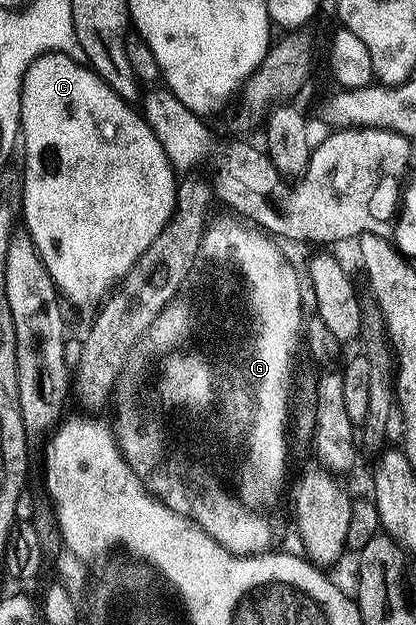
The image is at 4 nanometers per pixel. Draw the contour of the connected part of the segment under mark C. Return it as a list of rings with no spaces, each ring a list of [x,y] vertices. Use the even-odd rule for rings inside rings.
[[[45,55],[34,61],[25,74],[21,93],[20,137],[23,139],[23,150],[25,146],[21,213],[24,229],[27,231],[30,241],[33,242],[42,264],[50,273],[51,280],[57,287],[58,295],[73,306],[94,305],[96,307],[120,283],[126,272],[135,264],[135,260],[139,260],[139,256],[143,256],[143,252],[147,252],[147,248],[151,248],[151,240],[155,240],[159,236],[159,232],[163,232],[167,220],[173,216],[179,178],[175,173],[175,167],[169,163],[167,152],[163,152],[163,144],[159,144],[155,132],[144,117],[138,111],[136,114],[133,111],[134,107],[106,85],[95,71],[80,61],[78,62],[68,55]]]

